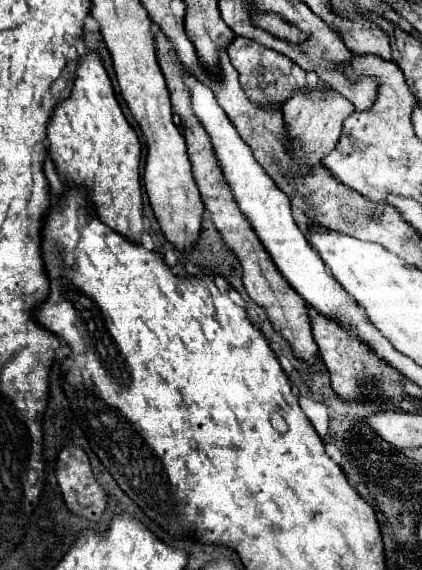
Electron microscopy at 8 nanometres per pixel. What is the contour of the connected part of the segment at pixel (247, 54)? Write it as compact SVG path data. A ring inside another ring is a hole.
M235 36L235 40L229 44L227 50L229 50L229 58L231 58L233 66L239 70L241 84L245 86L245 90L249 90L249 94L253 94L253 98L261 98L261 102L283 104L287 98L293 96L293 90L301 90L301 86L313 88L319 84L319 78L315 72L299 68L291 58L287 58L271 48L265 48L265 46L257 44L255 40Z

